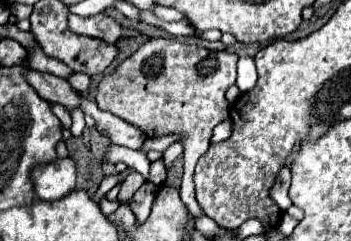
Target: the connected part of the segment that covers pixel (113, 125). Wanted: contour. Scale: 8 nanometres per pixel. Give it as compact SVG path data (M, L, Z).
M82 98L82 110L84 110L84 114L90 114L92 118L96 118L96 122L102 128L106 128L110 132L110 136L114 136L114 138L110 138L112 144L122 144L126 148L136 148L136 150L142 148L146 136L136 126L124 122L122 118L118 118L118 116L114 116L110 112L100 110L96 106L96 102L94 100L88 100L88 98Z

